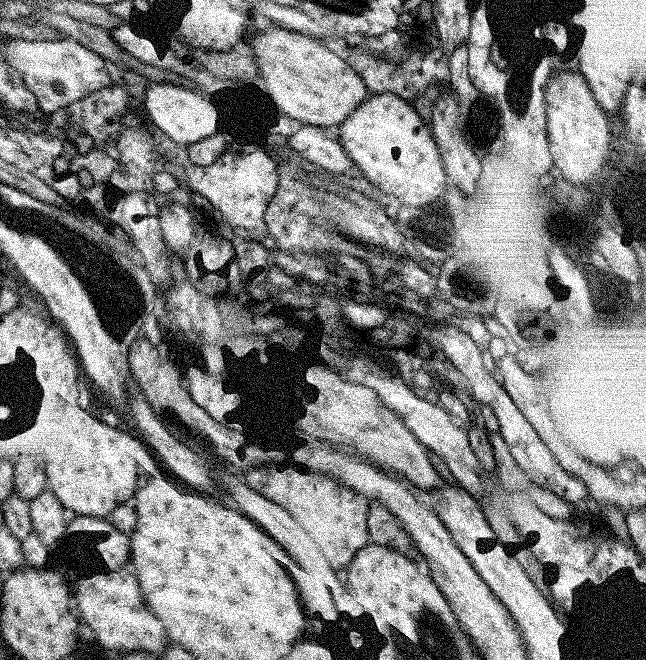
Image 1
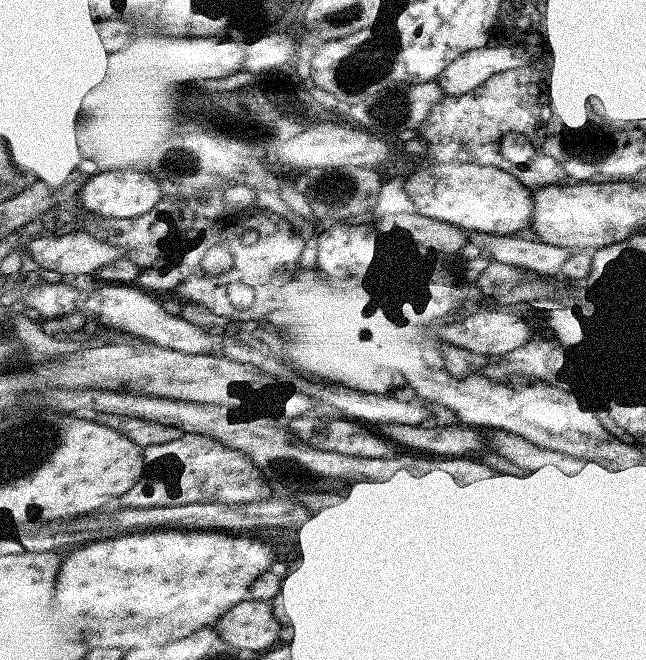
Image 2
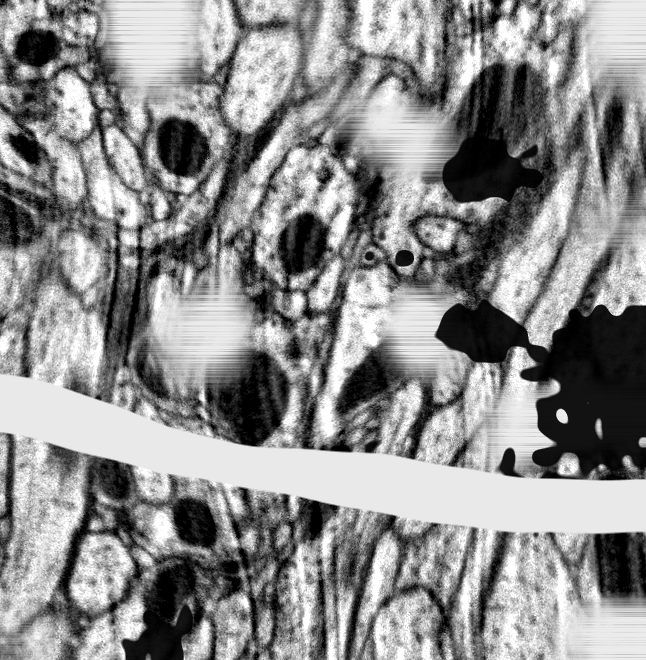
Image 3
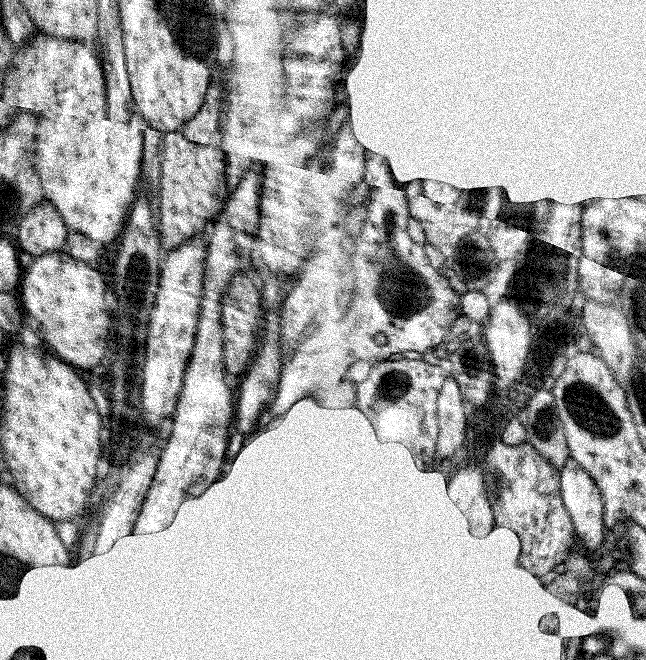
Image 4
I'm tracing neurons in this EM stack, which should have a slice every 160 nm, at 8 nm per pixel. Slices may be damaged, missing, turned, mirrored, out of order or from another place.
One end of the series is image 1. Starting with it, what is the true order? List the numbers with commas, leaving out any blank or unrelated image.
1, 2, 4, 3

